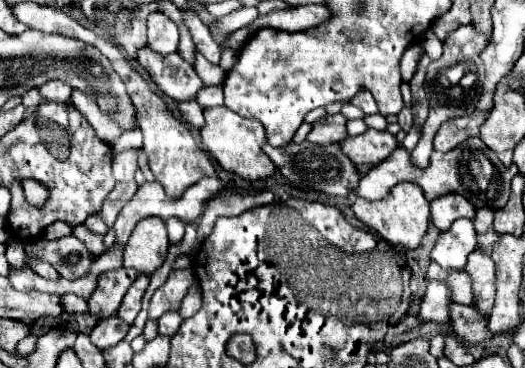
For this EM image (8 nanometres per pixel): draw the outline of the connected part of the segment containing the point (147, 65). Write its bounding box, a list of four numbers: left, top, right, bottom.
[137,47,203,101]

